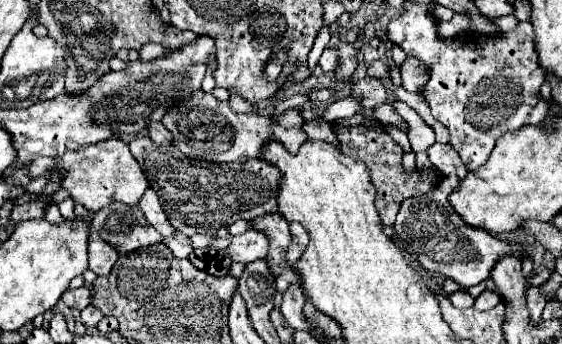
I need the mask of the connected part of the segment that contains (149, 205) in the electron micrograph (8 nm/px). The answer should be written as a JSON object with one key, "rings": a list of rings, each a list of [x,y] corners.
{"rings":[[[147,189],[145,197],[141,197],[141,201],[139,201],[139,209],[145,213],[147,221],[149,221],[159,233],[163,233],[163,237],[173,235],[175,229],[171,227],[169,219],[165,217],[165,213],[163,213],[163,209],[161,209],[161,205],[159,205],[157,193],[155,193],[153,189]]]}

